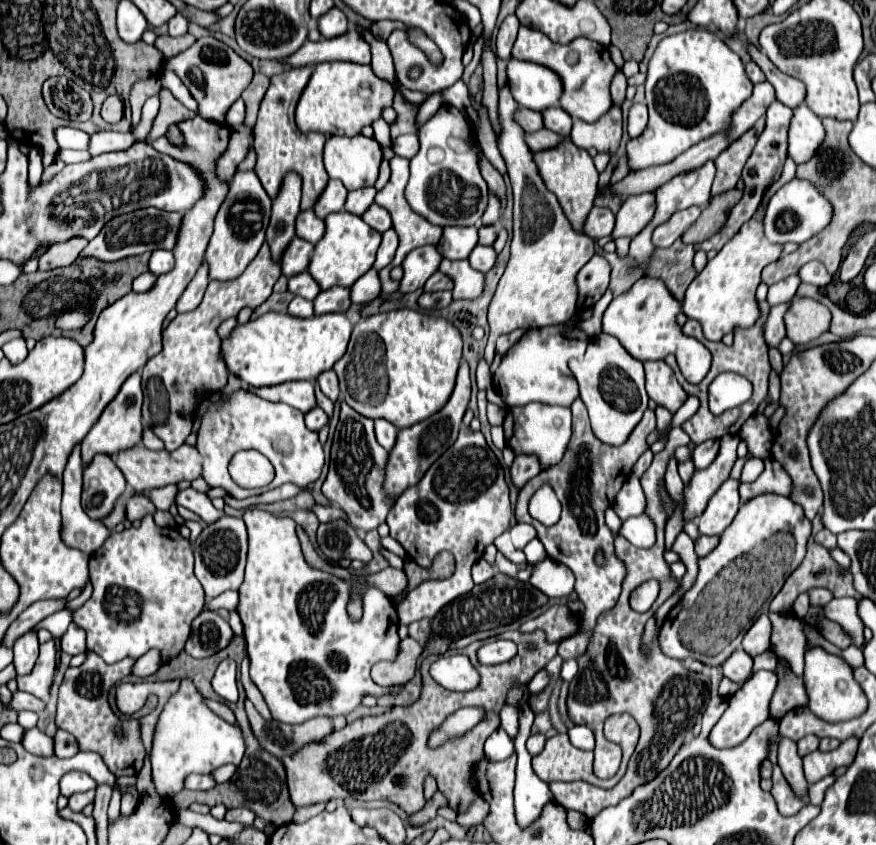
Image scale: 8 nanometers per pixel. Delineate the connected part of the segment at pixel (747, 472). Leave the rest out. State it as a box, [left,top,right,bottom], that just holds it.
[740,458,764,482]

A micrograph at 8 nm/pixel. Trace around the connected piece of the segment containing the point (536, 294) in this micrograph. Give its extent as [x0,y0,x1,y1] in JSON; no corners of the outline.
[484,86,594,362]

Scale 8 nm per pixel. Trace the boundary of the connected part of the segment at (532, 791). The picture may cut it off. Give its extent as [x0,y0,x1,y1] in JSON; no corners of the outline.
[514,704,552,826]

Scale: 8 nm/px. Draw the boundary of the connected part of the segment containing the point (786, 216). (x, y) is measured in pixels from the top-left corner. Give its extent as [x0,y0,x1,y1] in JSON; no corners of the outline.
[764,180,832,244]

